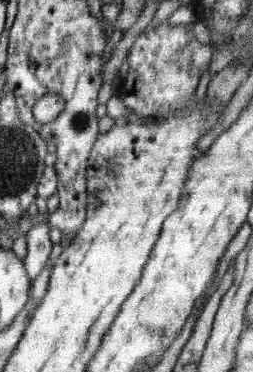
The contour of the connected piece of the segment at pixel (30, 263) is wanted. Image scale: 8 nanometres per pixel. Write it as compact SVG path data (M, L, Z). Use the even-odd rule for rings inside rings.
M45 219L38 226L30 226L30 229L27 230L27 253L22 260L30 283L42 271L52 251L50 230L52 226Z

